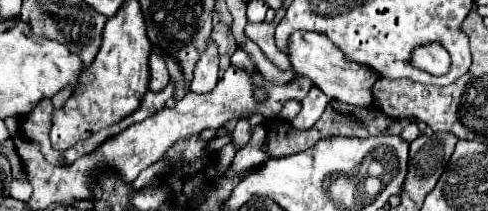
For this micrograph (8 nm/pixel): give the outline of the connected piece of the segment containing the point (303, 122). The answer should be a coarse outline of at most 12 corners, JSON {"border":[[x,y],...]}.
{"border":[[312,86],[292,120],[298,130],[314,126],[330,98]]}

